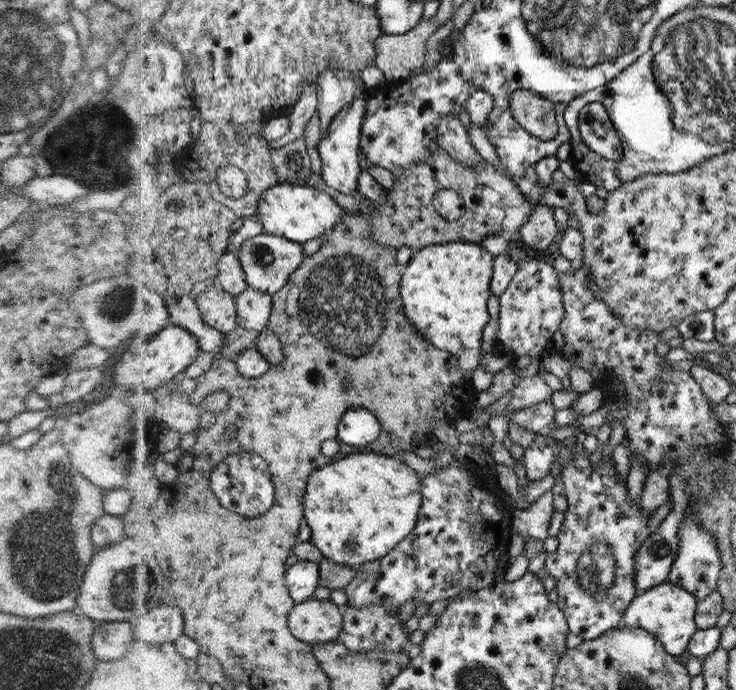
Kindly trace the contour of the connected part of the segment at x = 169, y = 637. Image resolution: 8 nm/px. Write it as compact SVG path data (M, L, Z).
M161 604L148 616L133 617L129 622L132 639L138 644L175 642L186 634L187 620L178 606Z

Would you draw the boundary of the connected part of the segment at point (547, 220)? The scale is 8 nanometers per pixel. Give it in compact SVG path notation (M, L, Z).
M540 203L540 206L532 212L532 218L528 218L528 222L524 222L524 226L520 228L520 238L524 244L536 250L546 249L556 240L559 230L551 208Z

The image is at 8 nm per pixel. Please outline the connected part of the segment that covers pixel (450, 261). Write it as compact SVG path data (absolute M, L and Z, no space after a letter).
M458 241L430 245L415 251L405 266L402 295L407 318L420 337L457 358L457 365L470 379L482 360L480 340L488 314L490 278L494 256L481 244Z

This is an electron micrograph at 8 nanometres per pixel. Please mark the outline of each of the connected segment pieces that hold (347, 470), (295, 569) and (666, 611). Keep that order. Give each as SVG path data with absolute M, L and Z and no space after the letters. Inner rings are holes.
M376 453L350 454L312 476L305 498L305 515L307 523L312 526L311 530L314 530L313 543L326 554L325 558L338 564L359 568L368 562L380 560L416 527L423 502L422 490L419 473L406 465L400 455L392 458Z
M298 560L287 572L287 583L296 602L312 600L321 586L321 563Z
M664 581L646 592L636 595L635 600L627 606L627 610L623 614L622 626L647 630L650 634L655 635L660 642L663 642L673 655L687 656L688 645L698 630L698 626L695 625L695 610L697 608L698 599L691 591L684 590L676 583Z

